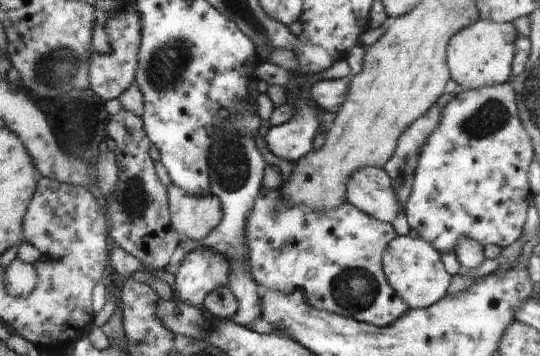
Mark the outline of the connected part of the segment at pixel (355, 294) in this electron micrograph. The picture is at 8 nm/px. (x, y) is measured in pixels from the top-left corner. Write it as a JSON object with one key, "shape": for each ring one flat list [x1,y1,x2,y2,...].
{"shape":[[261,188,245,224,248,273,257,283,260,292,275,290,293,294,297,291,315,310,325,310,379,328,389,326,410,309,399,298,399,294,395,294,395,289,389,286,383,272,383,252,387,244,397,236,389,222,377,220,347,202,331,210,309,210,307,206,289,206,281,195,279,189]]}

